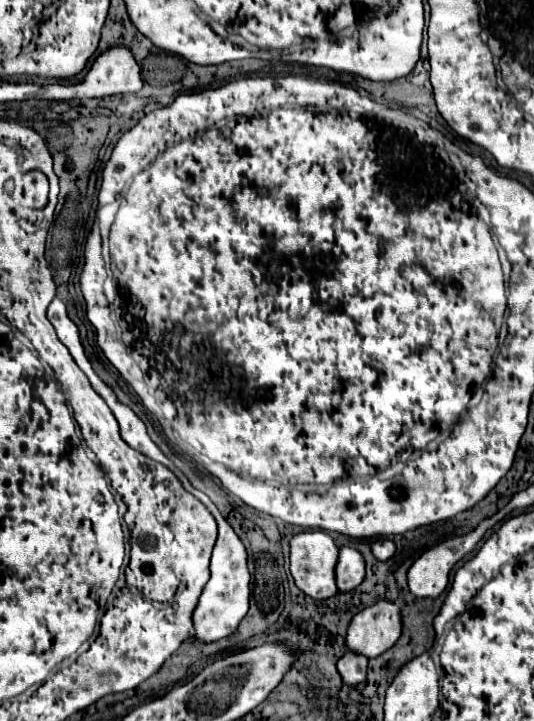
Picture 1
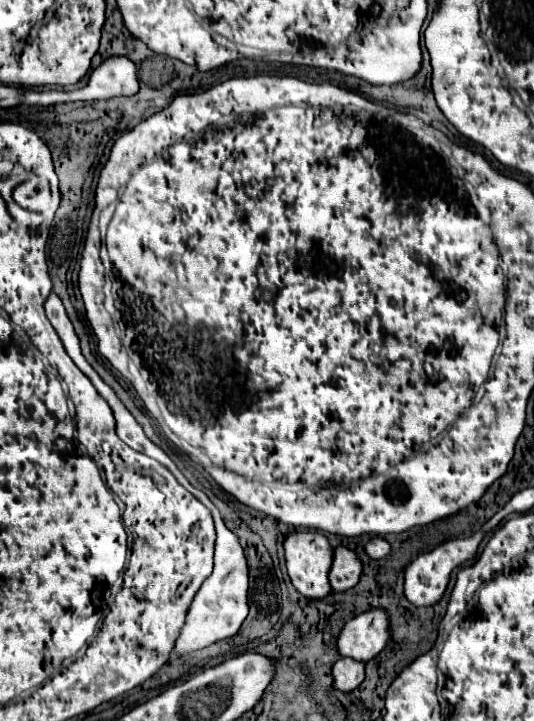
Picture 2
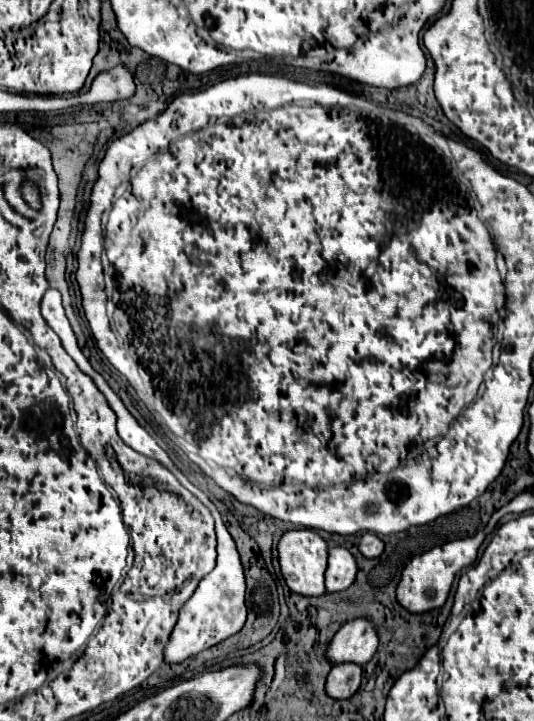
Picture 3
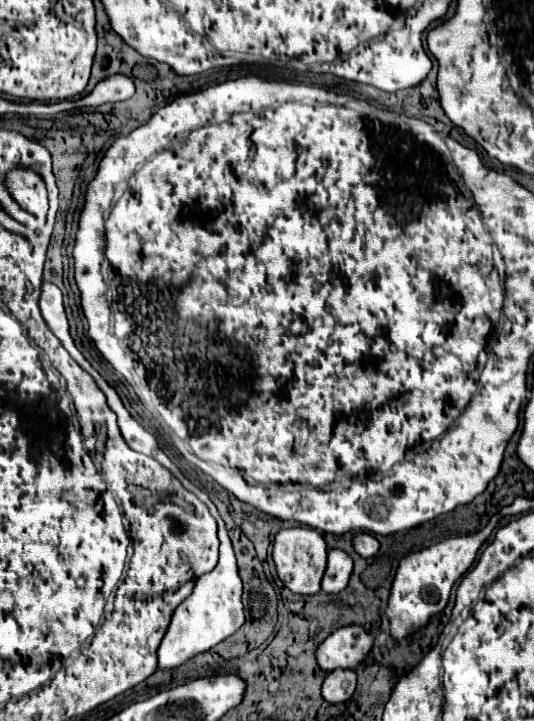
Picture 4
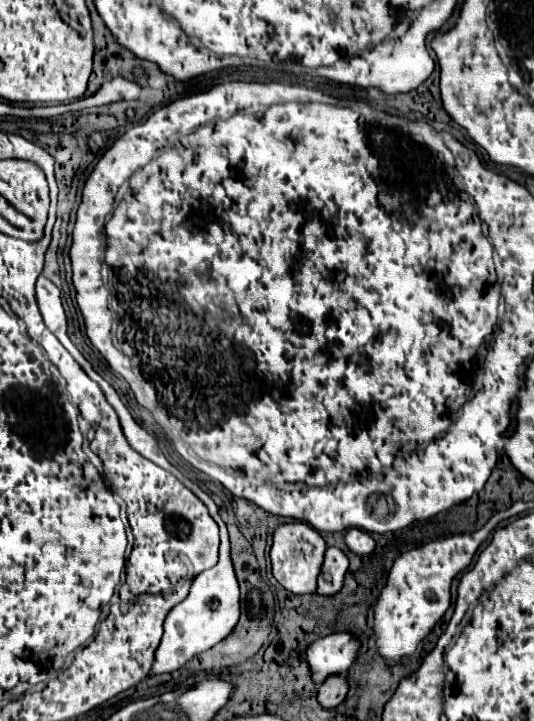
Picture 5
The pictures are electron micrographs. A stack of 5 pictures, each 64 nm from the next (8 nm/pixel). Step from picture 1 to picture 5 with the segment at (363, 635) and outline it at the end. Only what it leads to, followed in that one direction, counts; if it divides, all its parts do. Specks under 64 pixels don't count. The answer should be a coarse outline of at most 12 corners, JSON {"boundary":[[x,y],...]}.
{"boundary":[[334,632],[306,650],[314,682],[344,674],[362,642]]}

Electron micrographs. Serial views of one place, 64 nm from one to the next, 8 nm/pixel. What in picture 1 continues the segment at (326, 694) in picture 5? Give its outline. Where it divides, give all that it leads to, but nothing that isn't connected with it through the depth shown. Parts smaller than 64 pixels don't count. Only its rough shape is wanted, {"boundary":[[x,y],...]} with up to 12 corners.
{"boundary":[[346,652],[338,662],[340,676],[350,686],[366,678],[368,658]]}

